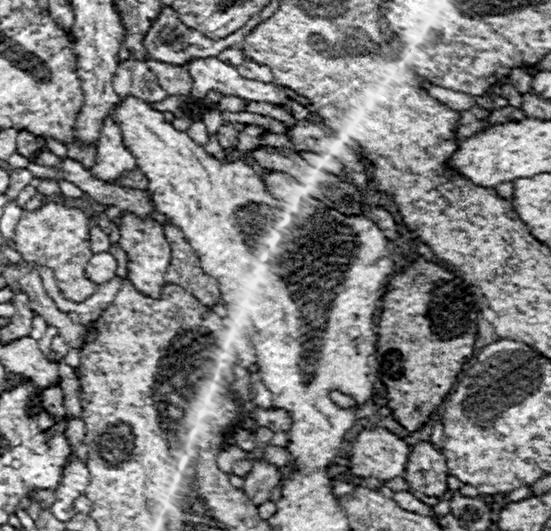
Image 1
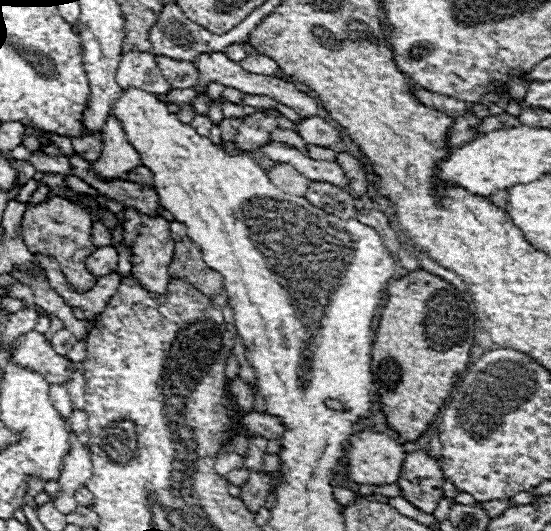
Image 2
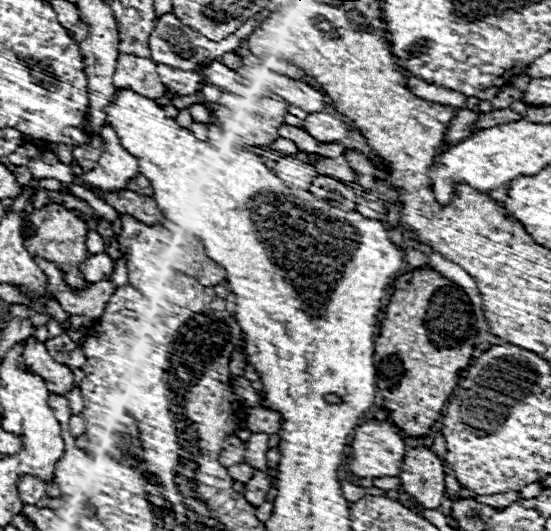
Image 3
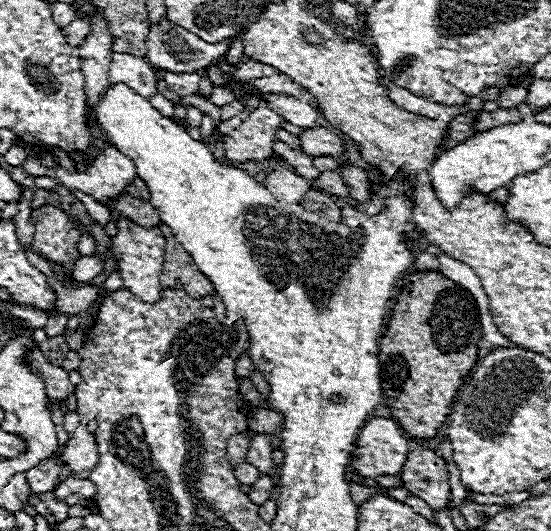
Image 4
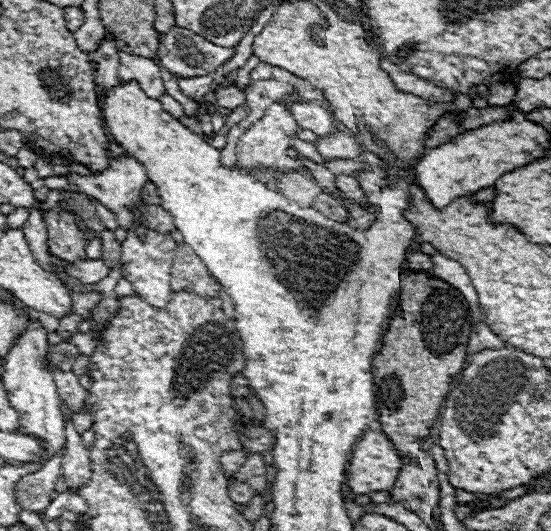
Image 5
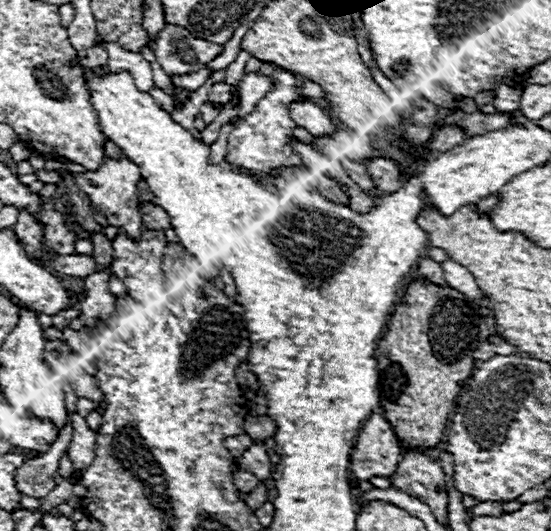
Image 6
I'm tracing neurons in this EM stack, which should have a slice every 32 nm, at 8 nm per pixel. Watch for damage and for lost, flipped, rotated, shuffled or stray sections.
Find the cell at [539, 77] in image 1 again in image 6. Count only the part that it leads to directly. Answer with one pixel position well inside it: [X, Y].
[537, 100]

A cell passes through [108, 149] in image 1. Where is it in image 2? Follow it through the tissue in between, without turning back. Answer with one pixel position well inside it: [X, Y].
[118, 156]

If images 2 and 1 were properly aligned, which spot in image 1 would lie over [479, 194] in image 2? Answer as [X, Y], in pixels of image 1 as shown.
[483, 187]

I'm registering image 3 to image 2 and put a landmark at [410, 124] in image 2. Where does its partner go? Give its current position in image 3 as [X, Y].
[413, 118]

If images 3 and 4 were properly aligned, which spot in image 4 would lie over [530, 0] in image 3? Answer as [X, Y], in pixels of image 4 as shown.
[519, 13]

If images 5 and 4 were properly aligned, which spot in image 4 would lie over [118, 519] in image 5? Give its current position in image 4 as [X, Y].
[124, 502]

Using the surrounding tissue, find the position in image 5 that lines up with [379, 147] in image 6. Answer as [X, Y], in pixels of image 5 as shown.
[371, 142]

